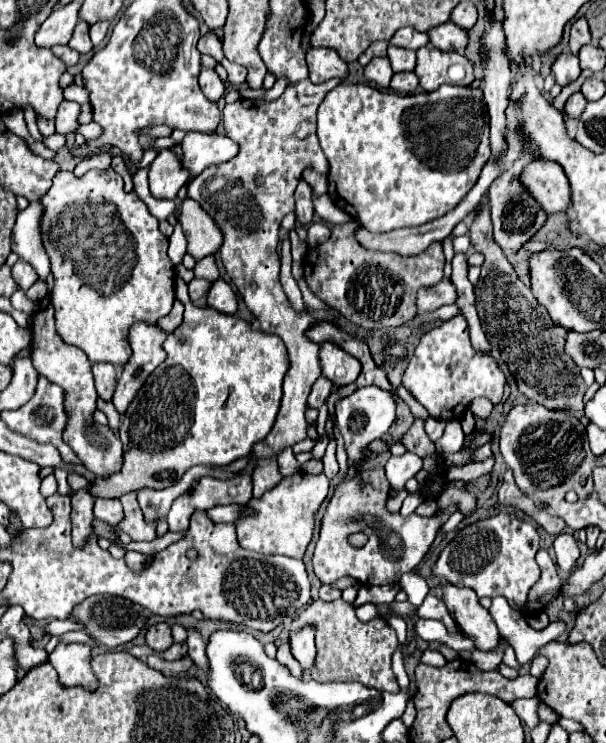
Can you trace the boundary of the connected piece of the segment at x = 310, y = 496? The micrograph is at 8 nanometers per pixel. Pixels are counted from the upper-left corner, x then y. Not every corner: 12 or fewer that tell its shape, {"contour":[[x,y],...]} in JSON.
{"contour":[[282,478],[236,522],[260,554],[302,558],[328,478]]}

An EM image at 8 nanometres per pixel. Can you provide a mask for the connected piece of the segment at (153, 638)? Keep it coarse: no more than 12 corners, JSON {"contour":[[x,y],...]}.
{"contour":[[156,624],[146,634],[154,652],[168,650],[174,640],[168,624]]}

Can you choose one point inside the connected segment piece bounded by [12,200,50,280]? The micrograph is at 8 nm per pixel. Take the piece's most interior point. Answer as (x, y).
(26, 241)

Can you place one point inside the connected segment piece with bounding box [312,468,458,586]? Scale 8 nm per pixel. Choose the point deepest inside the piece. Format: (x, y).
(396, 544)

